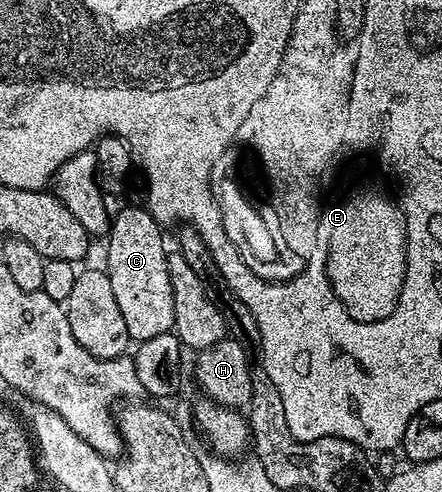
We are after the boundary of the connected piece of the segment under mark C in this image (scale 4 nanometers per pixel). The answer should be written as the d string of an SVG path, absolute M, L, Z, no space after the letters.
M140 205L140 207L124 207L120 212L115 212L112 215L112 230L106 236L106 242L108 242L108 264L106 264L106 270L110 277L110 285L114 288L114 297L118 300L118 309L122 309L122 321L126 321L128 337L132 341L158 337L158 333L166 333L174 328L174 297L172 296L170 273L168 272L169 252L167 250L164 251L164 235L160 231L163 231L161 224L157 223L155 217L148 212L147 206Z

